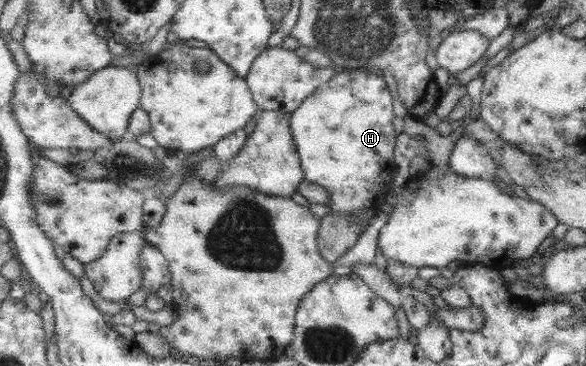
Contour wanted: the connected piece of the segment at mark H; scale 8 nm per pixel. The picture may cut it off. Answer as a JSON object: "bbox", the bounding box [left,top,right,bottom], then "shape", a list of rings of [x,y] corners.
{"bbox":[292,69,400,226],"shape":[[[343,69],[339,70],[338,74],[332,81],[328,81],[319,90],[311,95],[306,102],[300,106],[300,109],[293,112],[292,116],[292,131],[295,133],[296,143],[299,144],[299,152],[303,159],[304,169],[307,171],[307,179],[314,183],[323,185],[330,190],[330,194],[333,198],[333,203],[329,207],[329,211],[336,211],[347,215],[347,217],[356,217],[367,221],[370,226],[370,220],[376,217],[381,211],[382,205],[385,203],[385,197],[388,196],[391,184],[398,173],[398,163],[396,163],[396,149],[398,149],[398,137],[400,133],[396,131],[394,127],[394,95],[386,83],[386,79],[382,76],[374,74],[369,70],[358,70],[358,69]]]}

